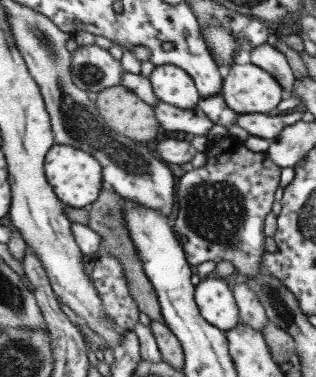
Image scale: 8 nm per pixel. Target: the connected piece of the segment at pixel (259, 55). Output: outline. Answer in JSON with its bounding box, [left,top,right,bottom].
[248,42,293,99]

